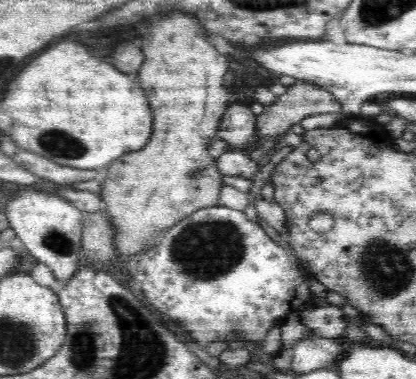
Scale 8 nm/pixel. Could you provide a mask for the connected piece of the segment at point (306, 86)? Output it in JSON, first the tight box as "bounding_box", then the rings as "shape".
{"bounding_box":[256,81,341,142],"shape":[[[298,81],[287,88],[283,95],[278,96],[273,104],[267,105],[260,115],[256,116],[257,137],[259,137],[259,142],[266,136],[277,139],[291,129],[298,129],[301,120],[307,116],[340,112],[341,110],[340,102],[329,91],[313,83]]]}

